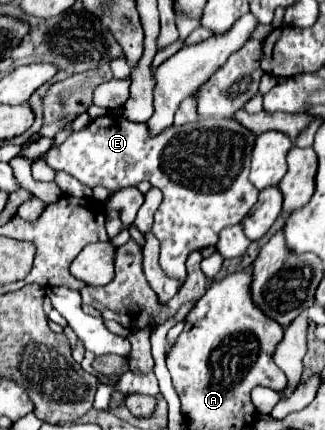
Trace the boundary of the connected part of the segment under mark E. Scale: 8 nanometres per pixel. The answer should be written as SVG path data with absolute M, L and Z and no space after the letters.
M104 114L92 120L86 128L74 132L66 138L64 144L46 152L46 162L54 170L64 170L78 178L84 186L96 188L104 186L108 192L118 192L124 186L136 186L142 180L148 180L152 186L160 188L164 200L154 215L152 234L160 240L160 266L172 278L186 278L186 256L192 250L202 250L218 242L218 234L226 226L240 224L242 218L256 204L258 190L250 188L248 170L250 154L254 148L256 134L248 128L242 128L234 118L202 118L184 126L164 128L158 136L150 136L146 124L136 124L118 114Z

